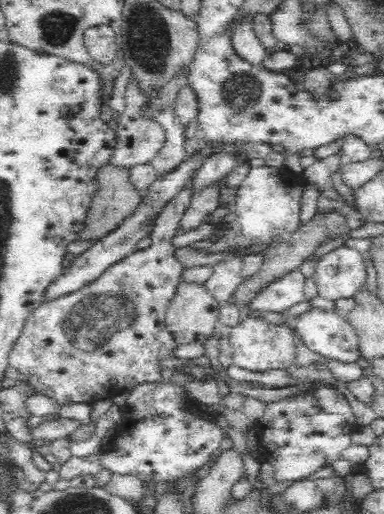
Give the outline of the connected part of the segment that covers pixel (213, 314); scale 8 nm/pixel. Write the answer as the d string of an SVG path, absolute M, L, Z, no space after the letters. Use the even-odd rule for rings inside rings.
M183 280L179 283L171 304L167 307L165 327L177 344L185 342L206 342L213 338L214 328L218 324L218 316L222 304L217 302L201 283L188 283Z

